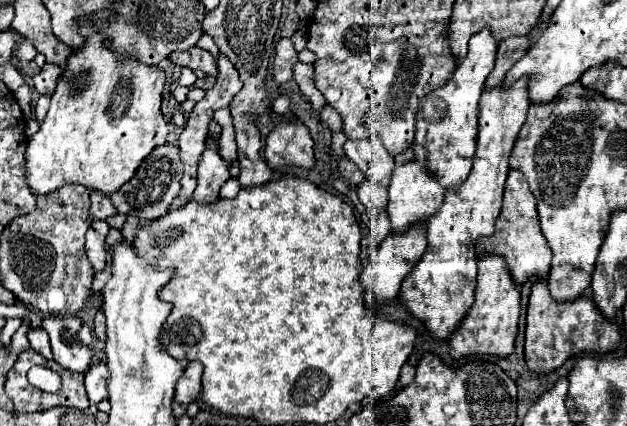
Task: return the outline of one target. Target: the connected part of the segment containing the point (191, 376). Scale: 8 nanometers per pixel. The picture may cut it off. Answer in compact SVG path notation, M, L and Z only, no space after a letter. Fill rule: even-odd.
M193 360L185 366L183 376L177 382L177 390L175 390L175 400L189 404L193 400L199 398L201 392L201 374L203 374L203 364Z

